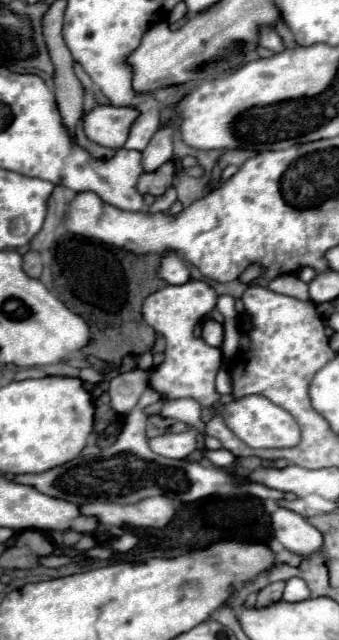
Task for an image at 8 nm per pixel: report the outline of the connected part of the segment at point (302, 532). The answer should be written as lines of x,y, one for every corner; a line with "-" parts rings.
278,509
276,513
272,513
272,527
276,539
294,555
310,557
322,551
322,533
312,527
302,515
290,509

